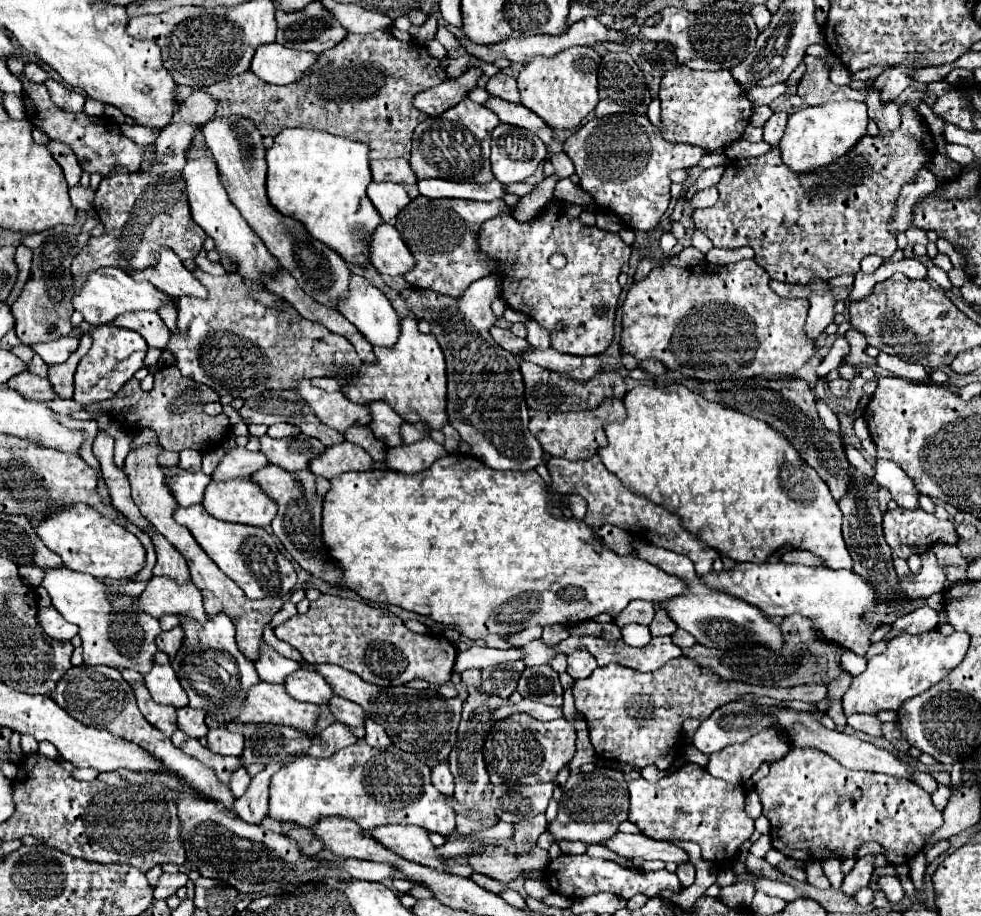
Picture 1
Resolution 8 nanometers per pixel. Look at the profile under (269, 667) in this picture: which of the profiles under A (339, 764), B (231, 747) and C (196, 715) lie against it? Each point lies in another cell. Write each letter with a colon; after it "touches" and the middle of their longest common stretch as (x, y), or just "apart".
A: apart
B: apart
C: apart

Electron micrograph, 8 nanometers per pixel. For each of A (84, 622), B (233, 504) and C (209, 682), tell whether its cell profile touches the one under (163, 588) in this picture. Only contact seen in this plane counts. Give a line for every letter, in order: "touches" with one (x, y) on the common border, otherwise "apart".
A: touches (144, 611)
B: apart
C: touches (195, 618)

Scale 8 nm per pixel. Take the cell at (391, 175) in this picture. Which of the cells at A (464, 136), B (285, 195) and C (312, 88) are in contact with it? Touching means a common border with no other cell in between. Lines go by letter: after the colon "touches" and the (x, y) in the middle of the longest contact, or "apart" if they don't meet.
A: touches (412, 170)
B: touches (370, 170)
C: touches (386, 158)

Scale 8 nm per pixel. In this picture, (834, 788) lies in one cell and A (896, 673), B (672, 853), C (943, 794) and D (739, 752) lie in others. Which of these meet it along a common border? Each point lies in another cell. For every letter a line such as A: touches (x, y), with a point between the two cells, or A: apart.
A: apart
B: apart
C: touches (934, 803)
D: touches (782, 757)

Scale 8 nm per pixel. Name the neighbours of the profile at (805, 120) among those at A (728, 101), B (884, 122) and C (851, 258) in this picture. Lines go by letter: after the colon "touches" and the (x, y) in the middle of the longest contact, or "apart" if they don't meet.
A: apart
B: touches (867, 109)
C: touches (819, 166)

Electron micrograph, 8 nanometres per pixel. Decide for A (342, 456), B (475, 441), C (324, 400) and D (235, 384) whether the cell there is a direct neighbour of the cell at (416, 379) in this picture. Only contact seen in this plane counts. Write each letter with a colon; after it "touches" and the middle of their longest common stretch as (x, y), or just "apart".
A: apart
B: touches (445, 374)
C: touches (338, 390)
D: touches (354, 367)

